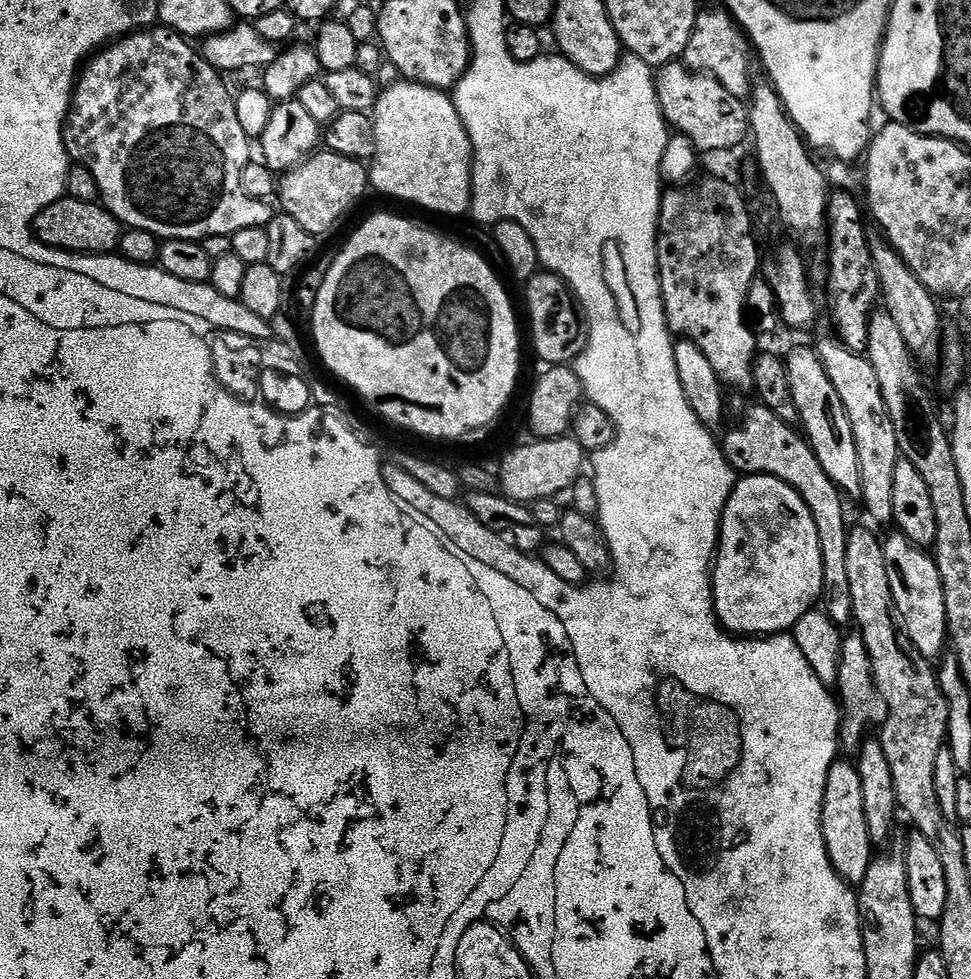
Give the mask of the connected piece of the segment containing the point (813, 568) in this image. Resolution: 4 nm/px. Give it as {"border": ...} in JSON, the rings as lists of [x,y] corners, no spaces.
{"border":[[[745,475],[737,479],[728,505],[724,508],[724,517],[720,519],[720,543],[716,550],[712,565],[712,601],[716,607],[716,619],[720,621],[721,628],[733,636],[741,638],[759,638],[761,636],[779,636],[793,631],[796,623],[803,615],[815,609],[822,597],[822,546],[818,546],[818,526],[814,526],[814,518],[806,506],[806,502],[800,497],[800,493],[794,491],[786,482],[780,481],[774,476],[750,476]]]}

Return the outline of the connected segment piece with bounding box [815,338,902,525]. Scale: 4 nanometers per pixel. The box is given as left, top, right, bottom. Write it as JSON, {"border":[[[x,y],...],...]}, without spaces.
{"border":[[[838,338],[824,340],[815,345],[820,355],[822,366],[826,366],[826,374],[830,382],[834,382],[834,390],[838,390],[840,404],[846,406],[846,414],[850,418],[850,426],[854,430],[854,446],[858,446],[858,470],[862,472],[862,490],[859,499],[864,500],[864,508],[880,524],[893,523],[894,514],[894,466],[901,460],[898,434],[894,434],[894,422],[886,410],[886,402],[882,398],[882,386],[878,386],[878,374],[874,374],[874,366],[867,355],[851,352]]]}

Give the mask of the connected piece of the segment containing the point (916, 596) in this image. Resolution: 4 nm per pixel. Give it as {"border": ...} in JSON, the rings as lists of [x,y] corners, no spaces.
{"border":[[[893,534],[889,540],[885,539],[883,546],[886,554],[886,574],[890,578],[890,591],[894,593],[900,623],[904,625],[910,642],[914,642],[922,658],[929,662],[939,661],[945,655],[949,638],[946,598],[936,561],[929,553],[928,556],[924,553],[927,551],[921,545],[910,542],[899,534]]]}

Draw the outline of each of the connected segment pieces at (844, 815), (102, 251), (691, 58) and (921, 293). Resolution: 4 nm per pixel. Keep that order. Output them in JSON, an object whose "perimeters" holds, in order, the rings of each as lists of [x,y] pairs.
{"perimeters":[[[[837,758],[826,774],[826,790],[822,802],[820,825],[826,842],[826,854],[834,870],[847,884],[858,886],[866,878],[866,870],[874,859],[874,845],[867,833],[862,781],[855,763],[848,758]]],[[[62,198],[53,204],[45,204],[30,222],[31,235],[39,243],[58,252],[78,252],[90,256],[112,254],[119,249],[122,225],[114,213],[109,212],[103,203],[78,202]]],[[[723,7],[708,8],[697,11],[694,22],[694,34],[690,34],[690,42],[684,51],[682,62],[694,72],[705,72],[713,76],[730,94],[734,94],[740,100],[747,101],[750,96],[750,83],[748,75],[752,72],[752,60],[754,64],[754,49],[744,29],[732,19],[731,12]]],[[[873,235],[869,239],[868,249],[874,262],[874,270],[878,274],[883,307],[890,314],[890,318],[894,318],[898,330],[902,330],[902,338],[906,340],[908,351],[921,365],[932,364],[935,360],[937,363],[942,356],[937,297],[933,296],[930,290],[926,290],[926,286],[922,286],[918,278],[914,278],[914,270],[906,266],[906,262],[893,250],[883,235]]]]}

